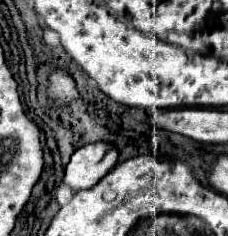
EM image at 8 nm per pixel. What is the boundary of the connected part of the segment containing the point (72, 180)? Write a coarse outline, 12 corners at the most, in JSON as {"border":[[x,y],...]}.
{"border":[[106,142],[78,148],[62,182],[92,188],[114,168],[118,150]]}

